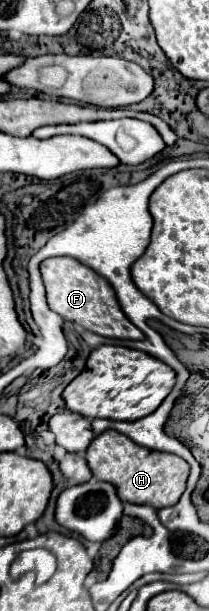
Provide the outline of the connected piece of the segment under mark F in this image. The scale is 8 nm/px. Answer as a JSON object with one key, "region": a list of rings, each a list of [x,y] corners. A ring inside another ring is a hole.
{"region":[[[51,257],[41,263],[41,275],[47,289],[47,303],[51,311],[59,313],[65,321],[77,323],[83,329],[103,337],[143,339],[143,333],[123,315],[113,293],[113,287],[93,269],[85,267],[73,257]]]}

